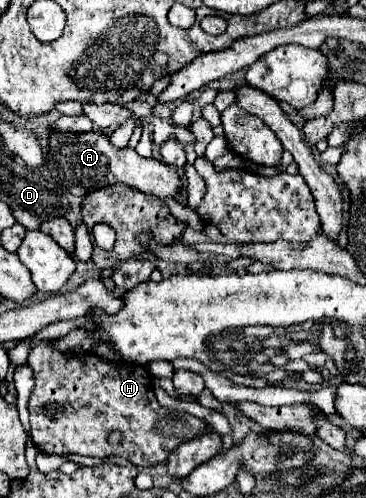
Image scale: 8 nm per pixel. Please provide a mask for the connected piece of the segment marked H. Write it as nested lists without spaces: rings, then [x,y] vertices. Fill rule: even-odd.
[[[41,340],[29,352],[29,366],[35,374],[35,390],[29,398],[29,412],[31,412],[31,436],[39,452],[43,454],[81,454],[81,456],[123,456],[131,460],[131,464],[139,468],[157,466],[167,462],[167,456],[183,442],[193,440],[201,434],[211,432],[209,424],[201,422],[199,418],[191,416],[189,412],[179,412],[171,408],[159,406],[153,386],[151,374],[145,366],[129,364],[129,360],[103,360],[93,352],[87,354],[71,354],[53,348],[55,340]],[[121,432],[121,444],[109,444],[109,434]]]

